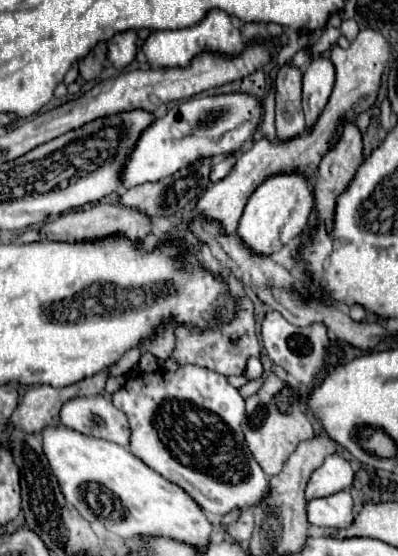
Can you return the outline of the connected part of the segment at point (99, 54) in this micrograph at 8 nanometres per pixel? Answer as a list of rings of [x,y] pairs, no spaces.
[[[99,43],[83,61],[79,61],[79,71],[85,81],[91,81],[101,75],[103,65],[107,61],[107,45]]]

